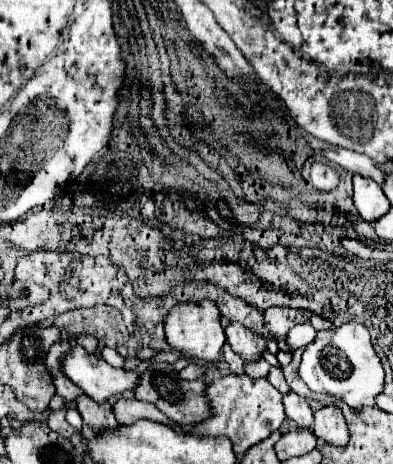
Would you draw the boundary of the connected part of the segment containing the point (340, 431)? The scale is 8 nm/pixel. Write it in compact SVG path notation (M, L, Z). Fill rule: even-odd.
M327 405L319 411L315 411L315 425L311 431L319 441L331 443L335 447L343 447L349 441L347 423L337 405Z

